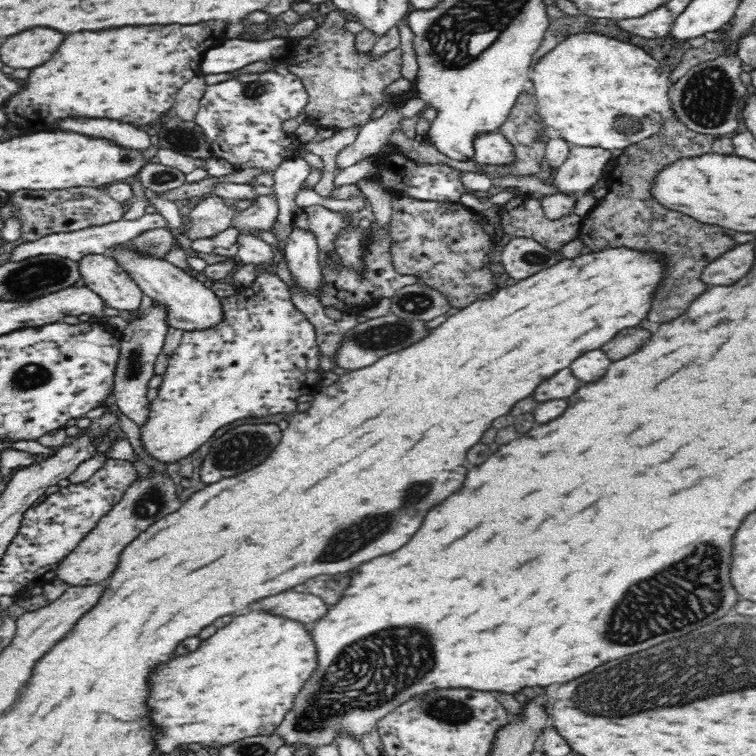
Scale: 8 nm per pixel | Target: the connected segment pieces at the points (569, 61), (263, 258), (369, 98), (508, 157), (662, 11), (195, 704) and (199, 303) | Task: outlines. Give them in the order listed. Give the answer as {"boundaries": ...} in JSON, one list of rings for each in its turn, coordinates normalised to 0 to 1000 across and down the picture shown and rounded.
{"boundaries":[[[[767,44],[741,56],[708,87],[698,97],[710,135],[710,151],[722,168],[738,172],[741,183],[754,193],[791,194],[807,201],[815,196],[828,196],[866,179],[876,169],[878,159],[889,153],[884,132],[884,98],[873,98],[873,85],[849,63],[833,57],[794,45]]],[[[317,307],[313,320],[315,336],[312,341],[317,344],[320,351],[336,349],[340,354],[358,354],[361,352],[360,327],[344,316],[339,308]]],[[[437,16],[411,45],[389,53],[386,71],[381,77],[380,91],[399,107],[407,123],[402,148],[421,168],[448,172],[480,165],[507,134],[513,132],[516,142],[528,142],[550,127],[549,116],[540,123],[507,124],[512,114],[530,103],[532,65],[508,69],[505,74],[495,74],[491,67],[478,69],[471,65],[471,46],[458,40],[458,28],[450,16]]],[[[649,175],[634,180],[628,188],[626,212],[632,218],[679,218],[683,210],[679,190],[664,175]]],[[[874,7],[844,24],[817,25],[817,34],[839,48],[849,50],[882,50],[894,21],[886,16],[882,7]]],[[[349,810],[312,815],[299,831],[270,847],[262,860],[230,868],[209,878],[198,892],[196,937],[204,955],[204,981],[210,995],[222,997],[241,984],[270,984],[286,992],[312,980],[364,970],[378,942],[386,937],[392,915],[418,886],[418,856],[401,824]]],[[[169,320],[156,323],[148,336],[148,343],[175,366],[187,381],[189,389],[200,393],[202,402],[216,399],[222,409],[222,429],[225,433],[242,438],[259,437],[259,434],[278,434],[280,429],[288,429],[294,419],[291,394],[283,385],[270,378],[270,374],[258,369],[250,361],[220,345],[210,339],[196,339],[185,335],[183,329],[175,329]]]]}

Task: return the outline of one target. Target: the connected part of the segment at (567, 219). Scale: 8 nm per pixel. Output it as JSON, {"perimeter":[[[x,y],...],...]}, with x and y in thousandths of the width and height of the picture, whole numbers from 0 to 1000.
{"perimeter":[[[685,259],[677,261],[669,270],[660,274],[660,286],[663,287],[661,299],[667,310],[683,313],[698,313],[712,321],[718,328],[729,333],[741,335],[746,323],[762,317],[766,312],[766,304],[771,287],[757,282],[745,286],[738,291],[728,291],[722,287],[716,266],[709,259]]]}

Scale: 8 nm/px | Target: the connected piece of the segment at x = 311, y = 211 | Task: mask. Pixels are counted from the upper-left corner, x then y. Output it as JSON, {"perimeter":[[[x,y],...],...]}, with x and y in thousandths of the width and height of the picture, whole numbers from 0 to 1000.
{"perimeter":[[[423,271],[398,275],[393,283],[389,292],[390,299],[406,302],[419,312],[419,321],[427,343],[431,337],[442,335],[444,310],[464,296],[463,282],[442,280]]]}

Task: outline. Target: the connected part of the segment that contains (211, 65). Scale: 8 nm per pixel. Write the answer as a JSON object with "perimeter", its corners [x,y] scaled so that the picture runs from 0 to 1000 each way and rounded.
{"perimeter":[[[362,50],[352,56],[333,56],[333,53],[299,53],[294,61],[280,63],[270,71],[270,79],[265,85],[265,93],[270,98],[294,98],[294,95],[310,95],[323,90],[325,85],[333,85],[339,79],[360,79],[378,69],[378,53]]]}

